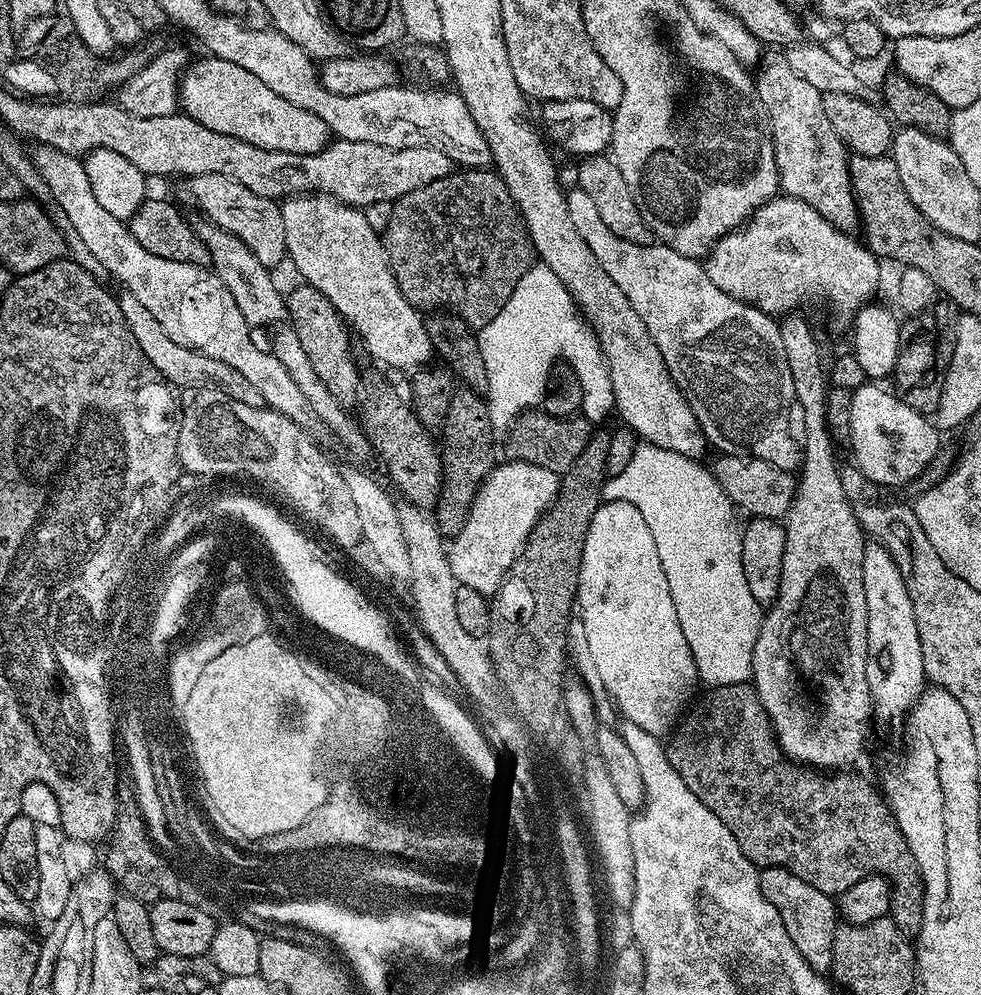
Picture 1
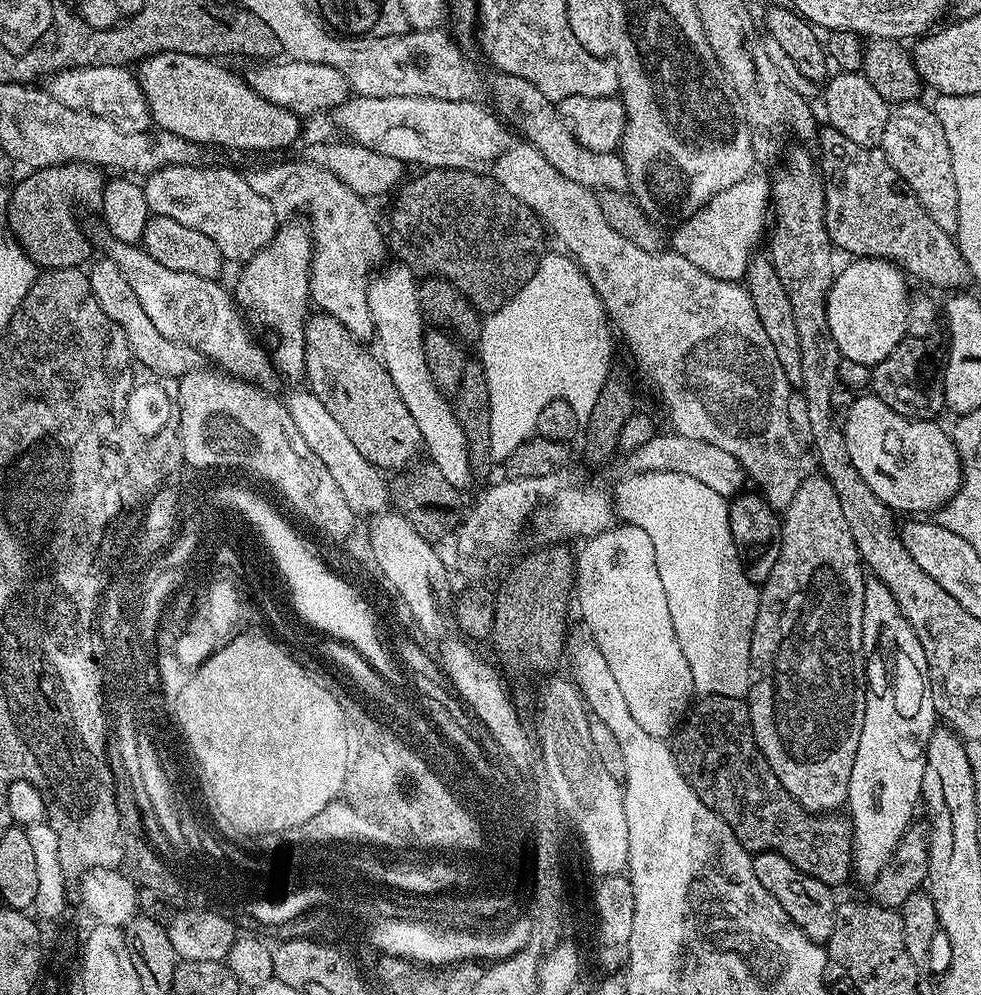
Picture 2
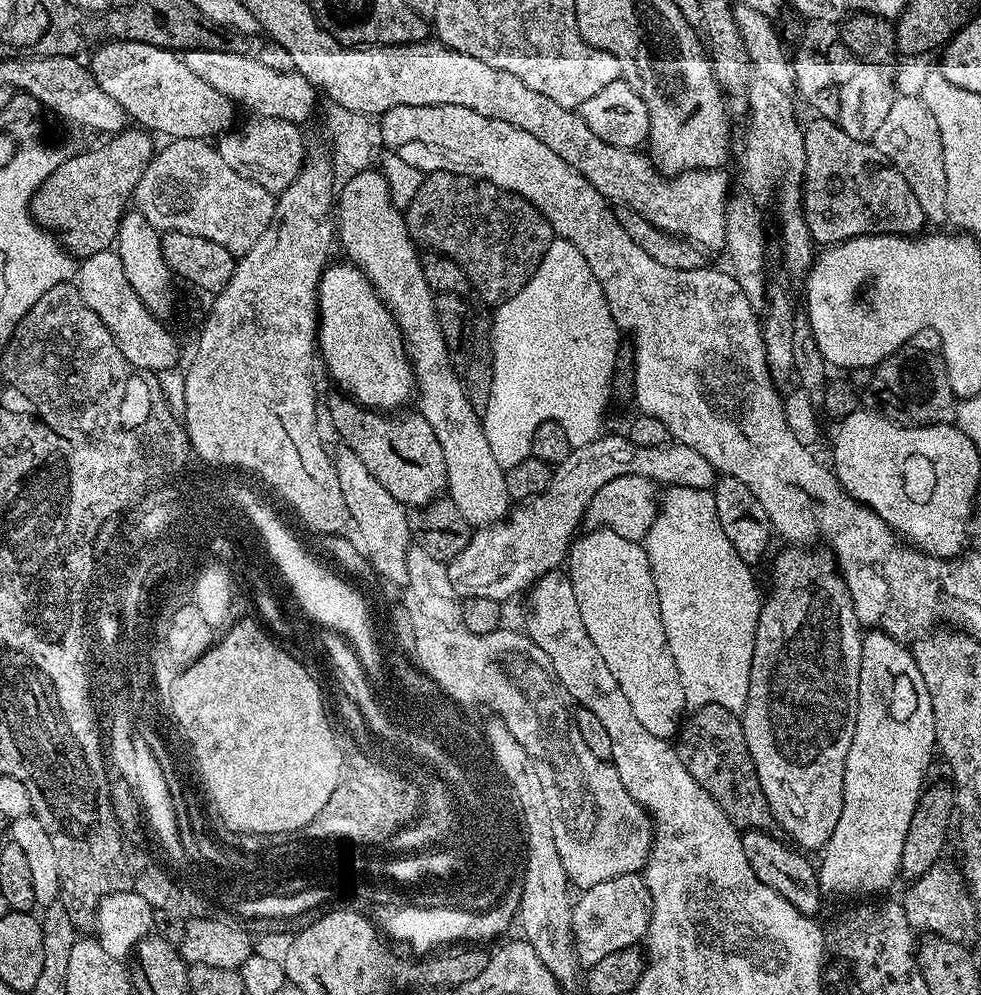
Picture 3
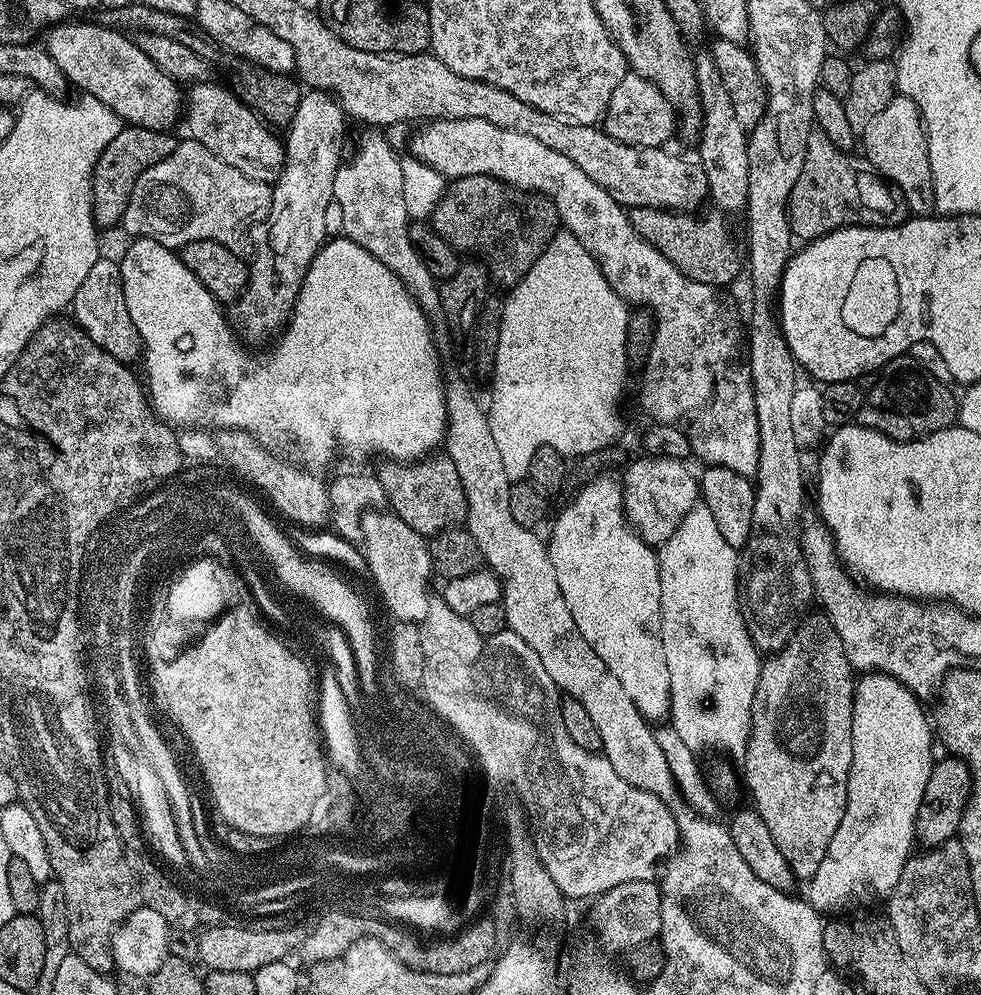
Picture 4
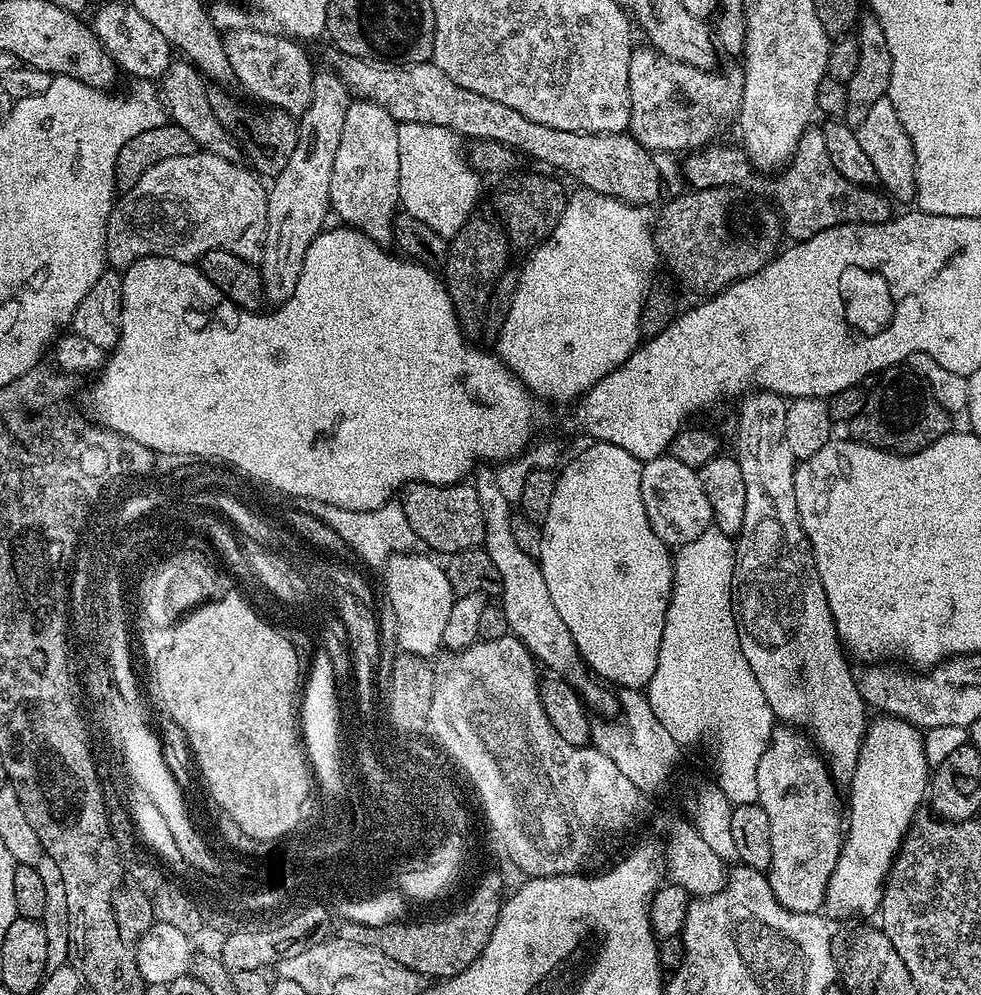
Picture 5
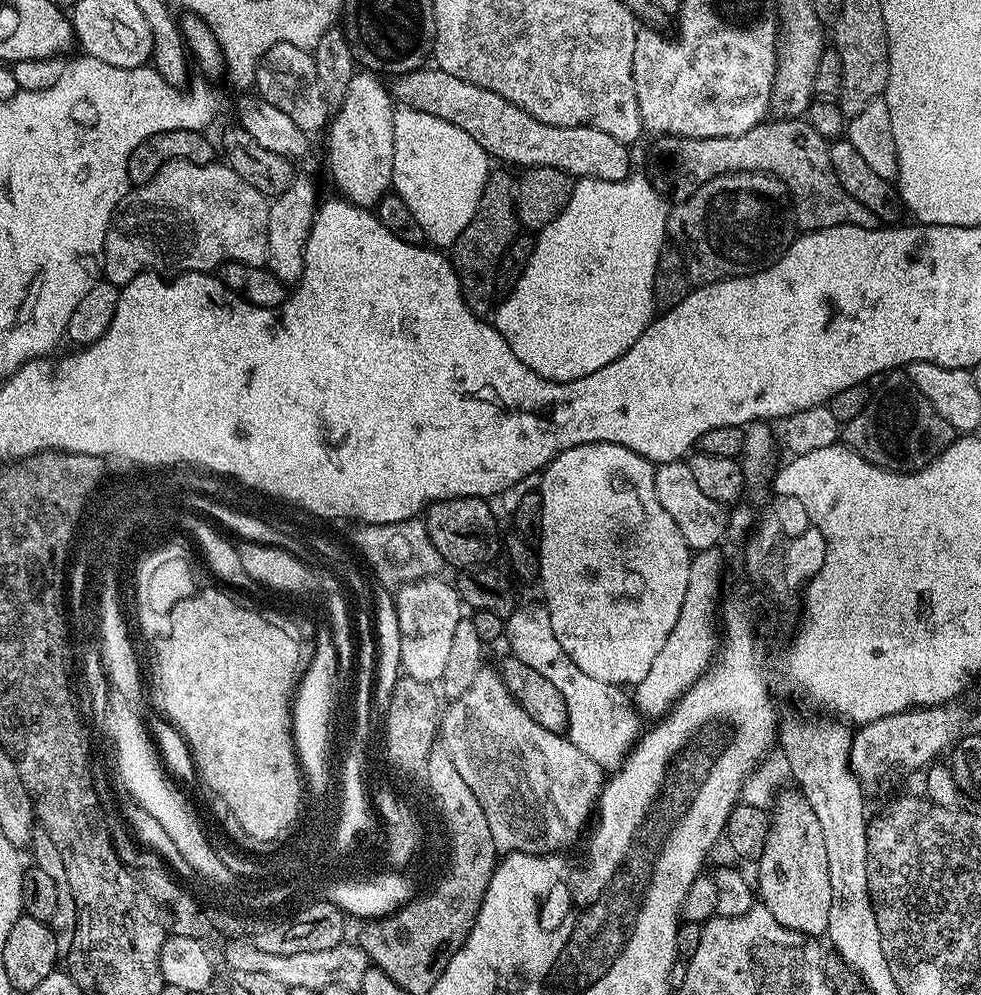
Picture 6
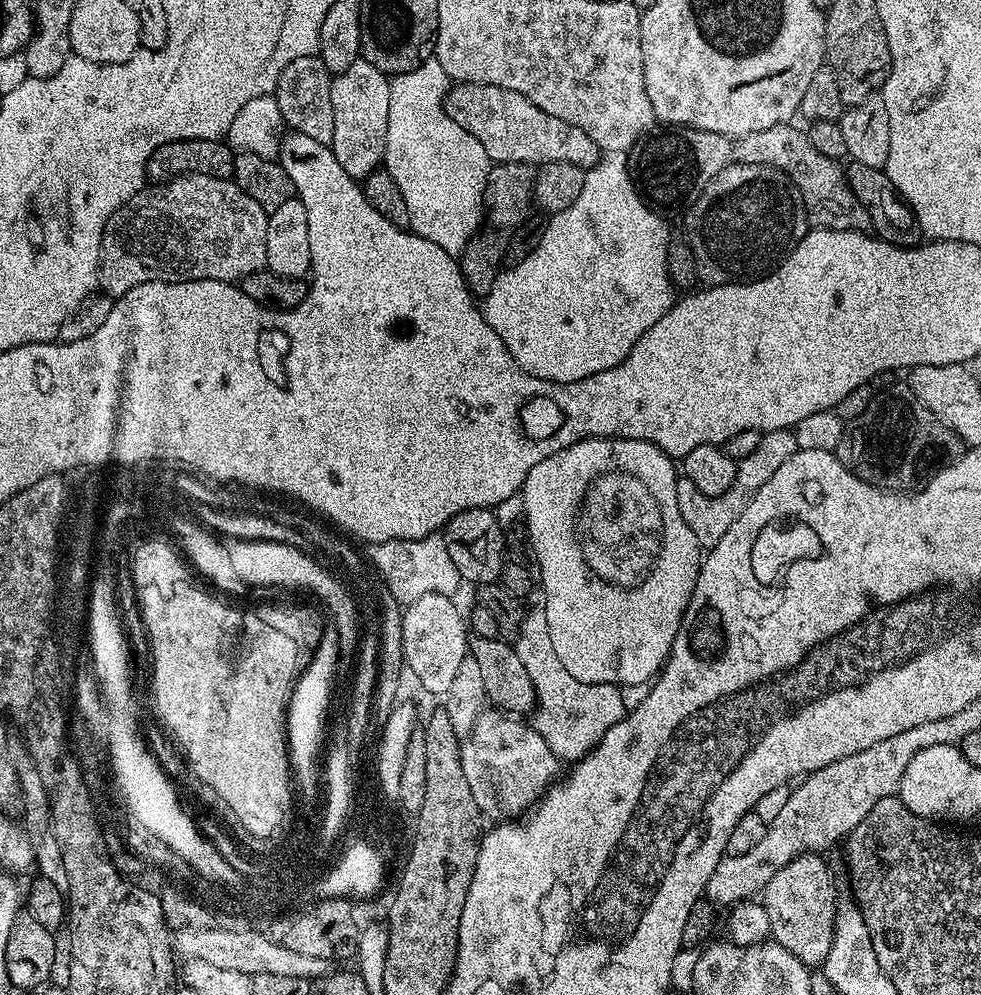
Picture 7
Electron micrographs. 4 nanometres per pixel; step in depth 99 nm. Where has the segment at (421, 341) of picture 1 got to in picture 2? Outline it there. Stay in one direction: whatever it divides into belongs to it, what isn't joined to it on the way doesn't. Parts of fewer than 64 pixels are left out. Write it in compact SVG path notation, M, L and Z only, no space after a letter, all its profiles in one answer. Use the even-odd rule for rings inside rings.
M307 159L288 160L285 164L268 164L265 168L256 168L252 173L247 173L248 185L262 194L274 206L277 217L292 218L295 212L308 212L306 217L312 234L312 277L310 278L310 300L316 304L321 313L333 316L350 334L361 342L371 341L374 336L372 314L368 309L368 293L366 291L370 283L370 271L372 260L376 260L386 252L386 236L380 233L372 212L368 209L369 201L360 196L346 182L339 180L330 170L326 170L321 164L313 164Z

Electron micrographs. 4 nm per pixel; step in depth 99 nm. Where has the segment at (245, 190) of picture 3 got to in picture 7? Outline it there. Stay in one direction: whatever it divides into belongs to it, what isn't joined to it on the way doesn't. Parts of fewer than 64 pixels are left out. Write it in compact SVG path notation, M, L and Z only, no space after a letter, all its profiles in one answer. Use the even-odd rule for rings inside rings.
M189 172L186 176L173 176L167 182L153 183L130 198L130 202L126 202L106 222L100 243L99 291L115 298L134 286L142 286L142 282L239 282L245 276L265 271L269 215L269 209L254 202L254 198L243 192L232 178L223 180L217 176Z

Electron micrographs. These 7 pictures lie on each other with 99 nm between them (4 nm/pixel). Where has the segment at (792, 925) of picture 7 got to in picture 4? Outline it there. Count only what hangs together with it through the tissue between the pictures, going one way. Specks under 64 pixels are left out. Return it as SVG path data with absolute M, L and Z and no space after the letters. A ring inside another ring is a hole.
M831 630L825 632L808 632L805 636L793 635L788 644L780 651L771 653L760 665L758 690L754 690L754 706L752 707L752 729L748 739L748 749L742 758L742 780L752 791L751 803L756 812L770 826L770 834L774 834L774 842L778 842L778 850L782 850L786 862L790 862L790 870L797 881L807 882L822 866L822 858L826 858L826 850L830 846L830 838L834 838L834 830L838 830L838 822L842 822L842 814L846 810L848 801L848 775L852 761L852 693L854 691L854 669L846 658L842 642Z

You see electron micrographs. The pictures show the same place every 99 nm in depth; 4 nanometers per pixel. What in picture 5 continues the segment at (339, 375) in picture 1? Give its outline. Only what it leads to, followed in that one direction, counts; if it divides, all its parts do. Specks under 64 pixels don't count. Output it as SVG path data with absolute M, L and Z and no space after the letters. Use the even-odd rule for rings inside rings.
M461 482L447 486L421 483L409 484L403 489L402 503L404 513L414 530L417 541L421 545L429 544L433 548L433 550L431 549L433 553L465 552L483 545L482 502L471 483Z

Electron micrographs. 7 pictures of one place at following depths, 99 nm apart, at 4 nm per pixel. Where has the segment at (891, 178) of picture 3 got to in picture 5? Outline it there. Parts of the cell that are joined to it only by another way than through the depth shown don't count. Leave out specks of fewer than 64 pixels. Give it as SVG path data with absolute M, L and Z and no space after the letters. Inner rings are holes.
M810 126L800 135L796 152L779 173L778 179L780 179L776 184L776 196L780 199L778 212L782 217L783 231L787 235L789 232L793 241L814 238L814 234L822 230L837 228L843 224L885 224L894 215L893 201L883 191L850 182L842 174L838 174L838 170L834 170L834 162L830 162L830 154L826 154L826 142L822 142L820 126Z

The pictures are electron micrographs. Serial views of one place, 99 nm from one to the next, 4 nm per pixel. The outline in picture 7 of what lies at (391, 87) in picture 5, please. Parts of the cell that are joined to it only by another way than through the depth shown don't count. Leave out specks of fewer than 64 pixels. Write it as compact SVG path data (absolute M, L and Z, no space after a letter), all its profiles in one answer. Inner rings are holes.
M453 83L444 95L444 112L458 122L466 134L474 134L474 138L482 142L482 150L486 150L489 161L497 164L518 162L543 166L570 162L587 170L594 167L602 155L586 130L578 130L578 126L570 126L570 122L562 122L562 118L554 118L554 114L538 110L530 98L502 86Z

